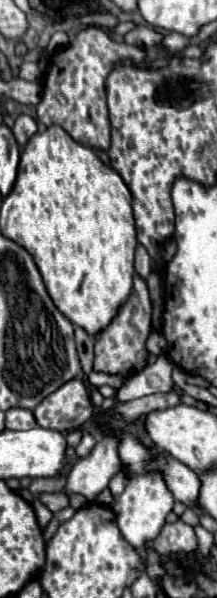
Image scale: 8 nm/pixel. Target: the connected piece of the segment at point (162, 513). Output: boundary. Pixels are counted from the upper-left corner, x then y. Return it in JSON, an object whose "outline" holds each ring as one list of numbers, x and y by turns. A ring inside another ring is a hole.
{"outline":[[159,473,133,475,125,491,115,499,115,505,113,505,113,511,117,515,117,527,121,535,125,535,125,541,135,549,145,549,148,563,146,573,152,579,163,579,163,569,159,567,159,555,153,549,145,547,145,543,153,541,159,535,161,527,165,525,165,517,171,509,173,509,173,495,167,489,165,479]]}

